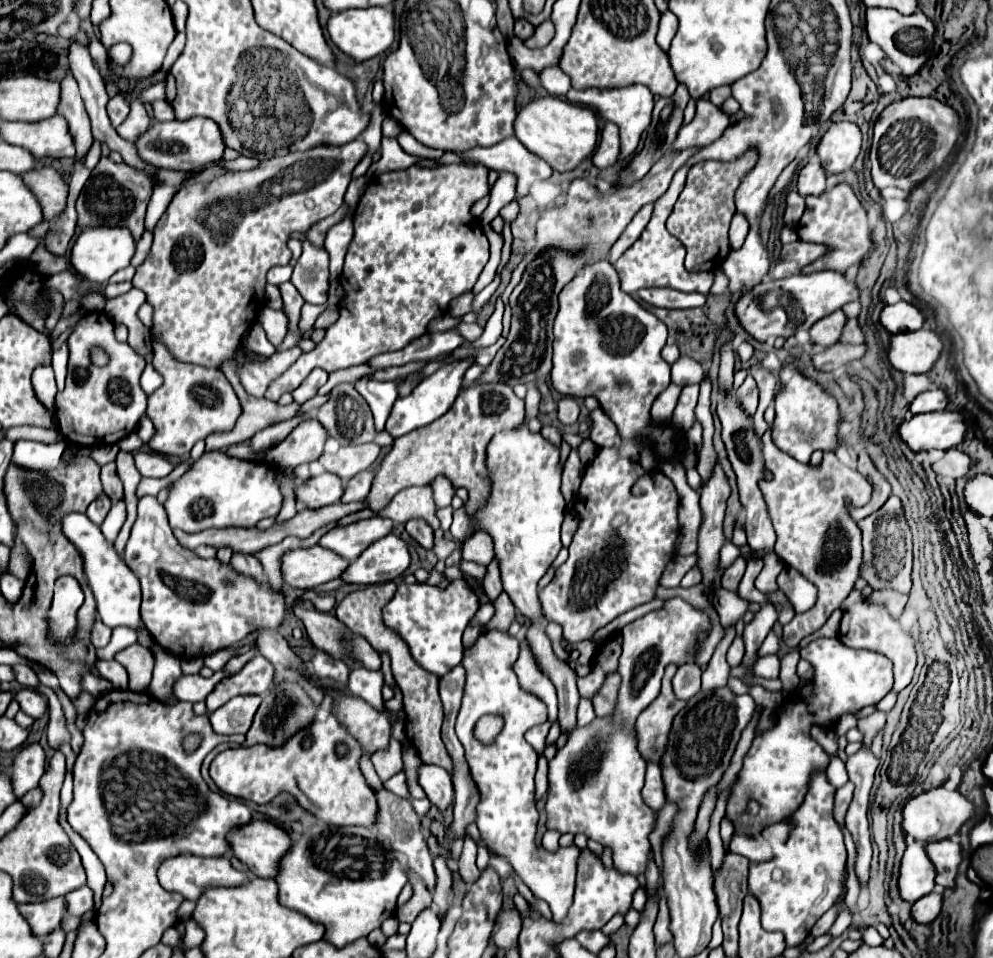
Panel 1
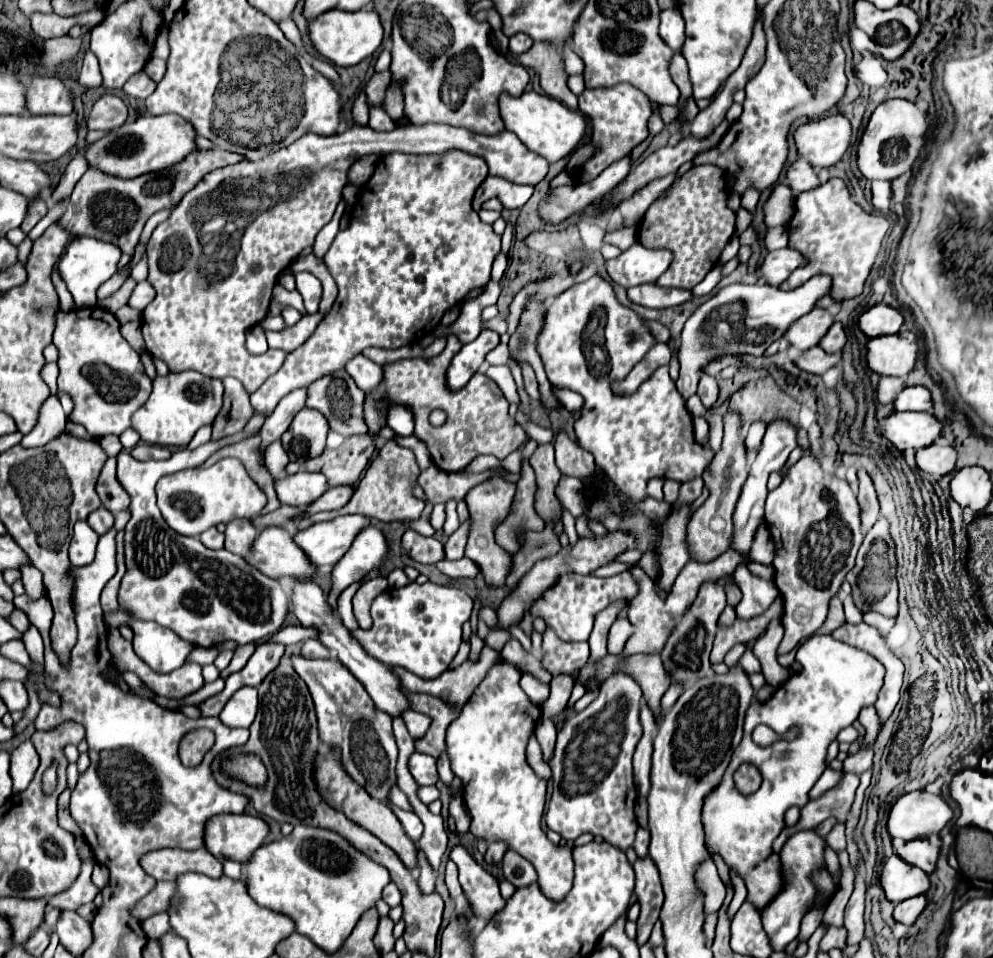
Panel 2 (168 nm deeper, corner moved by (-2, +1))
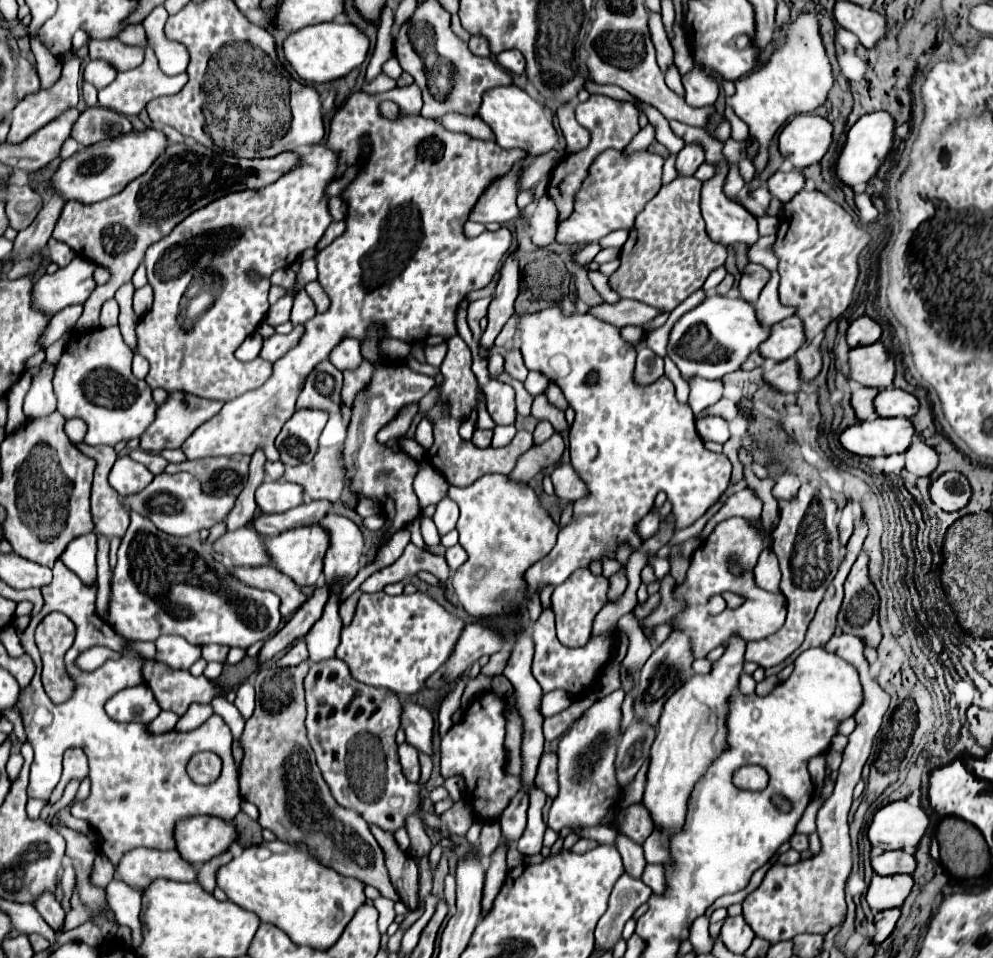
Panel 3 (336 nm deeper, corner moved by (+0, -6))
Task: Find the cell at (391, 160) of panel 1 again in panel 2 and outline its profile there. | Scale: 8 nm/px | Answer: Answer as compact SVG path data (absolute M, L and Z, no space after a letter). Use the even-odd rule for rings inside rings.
M374 108L374 110L370 112L370 122L368 122L368 126L370 126L372 130L384 132L384 130L392 130L392 128L394 128L394 122L388 118L388 114L386 114L384 110Z

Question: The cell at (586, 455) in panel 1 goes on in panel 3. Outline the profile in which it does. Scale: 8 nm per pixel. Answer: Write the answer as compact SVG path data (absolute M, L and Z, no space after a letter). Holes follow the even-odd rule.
M558 465L552 473L552 483L554 483L554 493L558 499L576 501L582 495L586 495L586 485L580 481L572 465Z

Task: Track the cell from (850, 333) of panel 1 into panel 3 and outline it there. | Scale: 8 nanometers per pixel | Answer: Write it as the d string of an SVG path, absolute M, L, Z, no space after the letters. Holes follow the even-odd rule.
M816 345L798 349L794 357L796 357L798 369L800 369L800 379L802 381L812 381L820 373L820 369L822 369L822 355L820 355L820 349Z

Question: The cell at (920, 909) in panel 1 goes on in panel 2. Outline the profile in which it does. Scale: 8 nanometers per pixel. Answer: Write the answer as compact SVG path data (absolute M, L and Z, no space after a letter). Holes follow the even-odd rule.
M924 894L914 896L914 898L908 898L908 900L900 902L900 904L894 908L894 918L896 918L898 922L902 922L902 924L912 926L912 924L916 922L916 918L924 912L926 904L928 904L928 898L926 898Z

